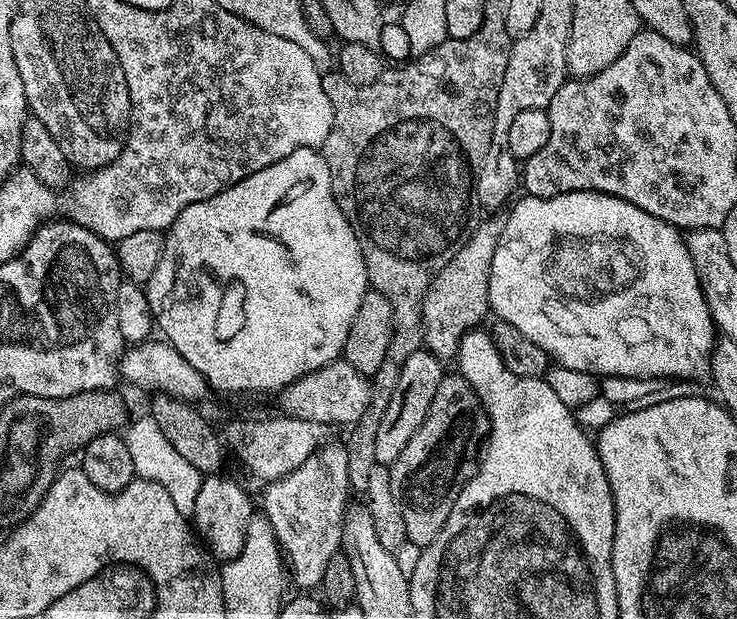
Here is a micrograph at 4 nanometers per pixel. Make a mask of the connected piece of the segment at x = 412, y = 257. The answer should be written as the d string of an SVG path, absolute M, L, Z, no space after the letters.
M490 2L486 6L482 26L478 26L476 34L470 34L470 38L462 38L461 40L446 39L438 46L434 46L434 50L422 54L417 60L389 67L378 78L378 82L370 82L370 86L354 86L354 82L346 82L346 78L336 70L329 70L322 75L322 90L326 90L326 98L332 100L332 109L334 110L332 129L326 142L322 145L324 161L326 166L330 166L332 193L342 210L342 214L346 214L346 218L362 246L371 291L381 292L386 294L386 298L390 298L390 306L394 310L394 318L396 319L390 338L390 350L386 350L386 360L382 362L382 366L378 366L375 376L371 377L370 380L372 397L368 403L366 414L362 414L362 418L358 418L358 422L351 425L349 432L352 433L349 434L348 440L346 439L348 486L353 493L362 494L366 490L366 481L370 479L370 470L377 464L374 442L378 439L378 426L382 423L382 414L386 414L386 406L390 406L390 394L394 394L394 386L398 386L398 374L402 374L402 366L406 362L406 358L410 358L410 354L414 354L414 350L418 350L424 343L424 326L420 319L420 307L424 301L426 290L432 284L432 279L442 270L442 266L446 266L446 262L450 262L450 258L454 258L456 251L462 247L470 231L470 225L473 223L472 204L474 208L476 169L486 158L486 150L490 150L490 138L494 134L498 90L502 90L502 78L506 78L506 62L510 62L513 39L513 36L506 30L503 3Z

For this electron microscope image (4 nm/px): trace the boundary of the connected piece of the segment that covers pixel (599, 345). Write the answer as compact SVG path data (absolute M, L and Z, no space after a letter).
M601 192L564 193L551 198L525 195L523 199L520 201L517 199L511 205L512 213L507 213L502 238L498 238L498 246L494 250L494 262L490 266L488 302L491 311L497 312L495 315L499 319L510 322L510 326L514 326L517 330L522 330L522 334L526 334L530 342L542 346L546 355L559 367L584 371L588 375L599 378L625 376L647 380L655 378L662 381L700 380L711 373L712 347L716 345L718 329L716 323L712 321L700 279L694 270L694 262L690 258L690 250L681 229L662 222L662 218L654 218L654 214L646 214L646 210L638 210L638 206L622 198Z

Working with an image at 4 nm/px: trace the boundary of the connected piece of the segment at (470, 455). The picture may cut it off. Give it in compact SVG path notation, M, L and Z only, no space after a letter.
M449 371L442 382L438 382L438 391L430 402L430 410L426 410L426 418L422 418L422 426L414 430L410 442L406 442L402 454L398 454L390 466L390 490L394 490L398 510L402 510L402 522L406 522L407 543L416 544L423 550L438 538L442 526L446 526L446 518L450 518L450 510L454 510L454 502L458 502L458 494L462 494L466 482L476 472L478 453L488 439L489 427L486 410L470 382L466 382L459 371Z

